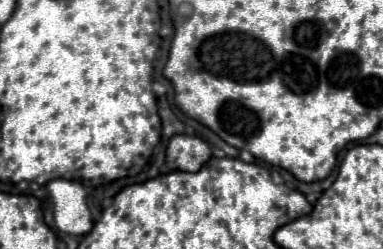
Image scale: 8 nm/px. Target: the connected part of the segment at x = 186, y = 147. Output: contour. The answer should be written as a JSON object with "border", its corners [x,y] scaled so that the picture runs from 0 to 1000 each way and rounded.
{"border":[[[460,542],[433,598],[433,663],[444,687],[517,687],[554,631],[543,574],[522,550]]]}

